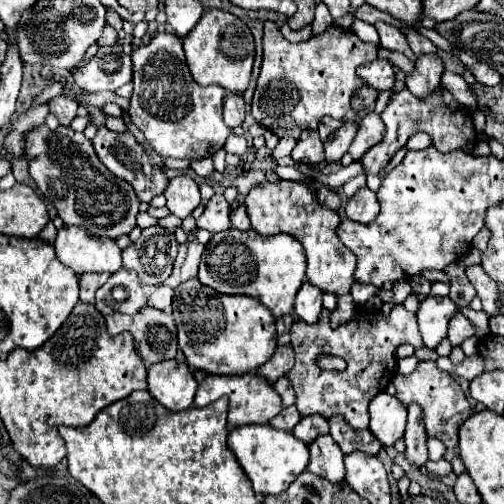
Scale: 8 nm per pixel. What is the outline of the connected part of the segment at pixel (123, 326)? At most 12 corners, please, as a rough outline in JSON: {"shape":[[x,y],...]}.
{"shape":[[143,307],[107,315],[109,335],[129,331],[147,367],[175,357],[171,315]]}

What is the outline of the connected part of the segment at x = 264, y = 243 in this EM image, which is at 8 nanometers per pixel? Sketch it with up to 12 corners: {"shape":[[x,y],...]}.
{"shape":[[213,233],[199,281],[291,313],[305,251],[291,235]]}

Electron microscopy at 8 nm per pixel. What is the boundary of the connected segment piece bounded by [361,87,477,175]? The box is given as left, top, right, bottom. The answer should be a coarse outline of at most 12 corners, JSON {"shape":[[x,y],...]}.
{"shape":[[407,89],[381,113],[385,139],[361,165],[381,175],[407,139],[425,131],[439,151],[471,153],[469,109],[445,89]]}

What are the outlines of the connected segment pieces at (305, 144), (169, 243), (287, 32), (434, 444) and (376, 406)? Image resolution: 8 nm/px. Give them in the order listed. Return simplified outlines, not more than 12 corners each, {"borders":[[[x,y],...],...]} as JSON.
{"borders":[[[303,131],[291,159],[321,163],[323,143],[317,131]],[[155,225],[123,249],[123,267],[143,285],[163,283],[173,269],[175,233]],[[281,25],[281,33],[285,39],[299,43],[311,37],[311,27],[303,27],[293,31]],[[427,439],[429,461],[439,461],[445,445],[439,439]],[[387,391],[369,403],[369,431],[383,445],[403,437],[405,405]]]}

